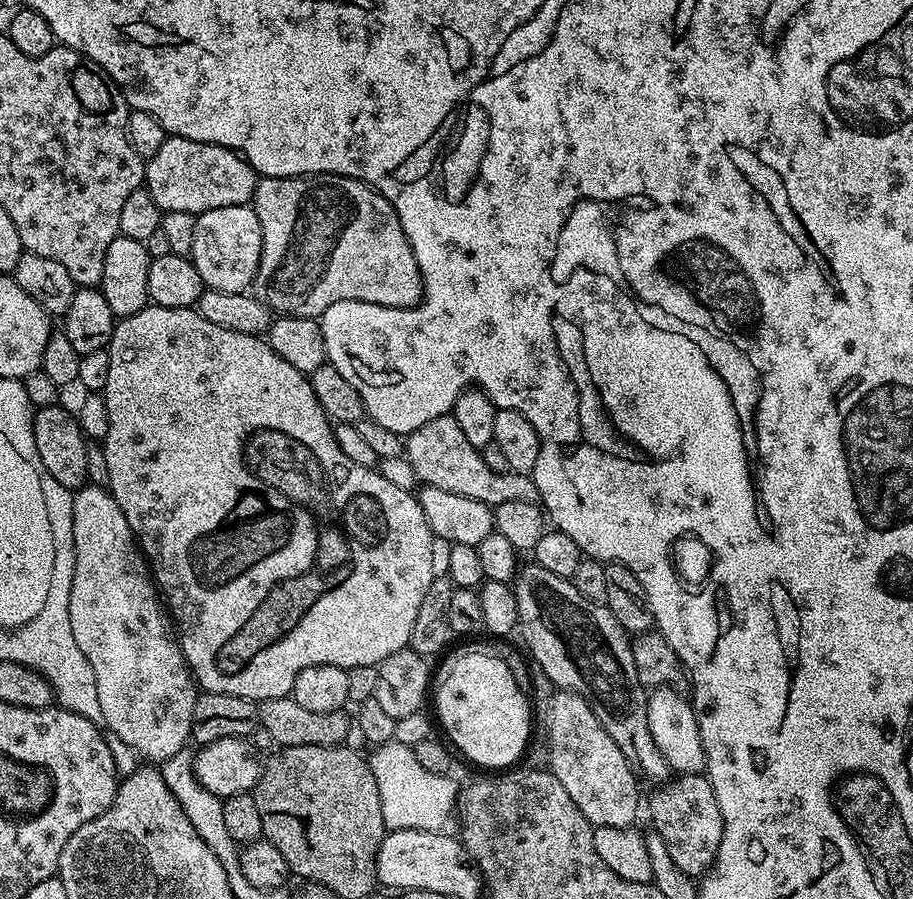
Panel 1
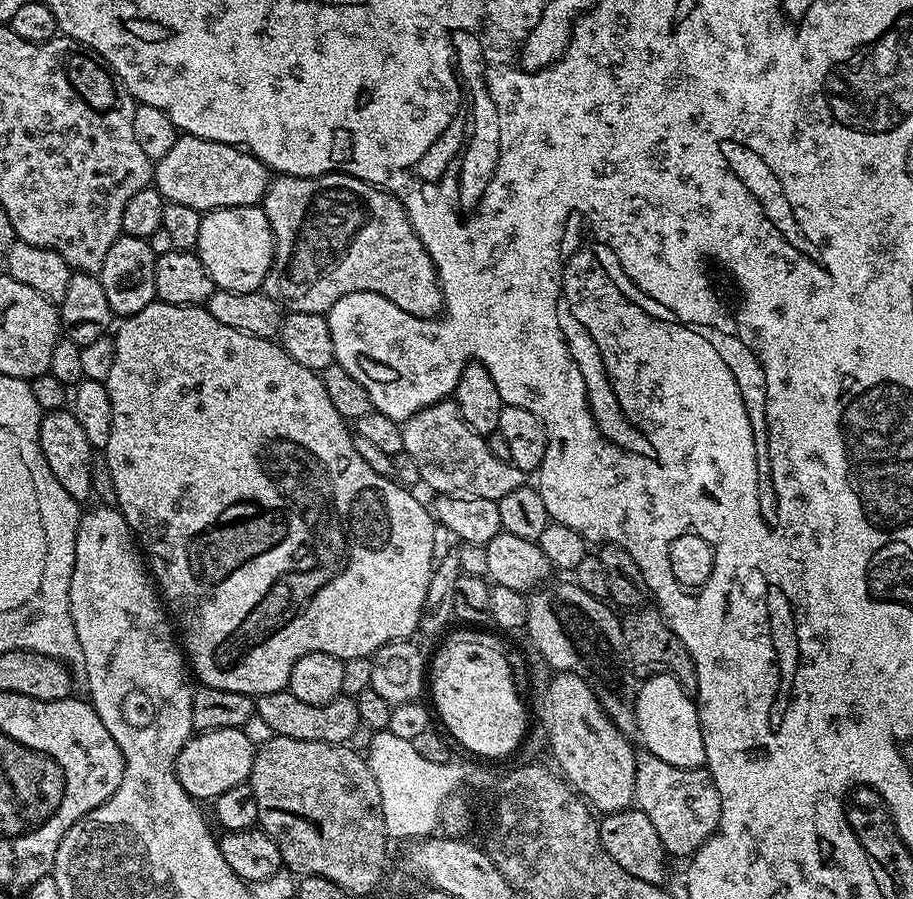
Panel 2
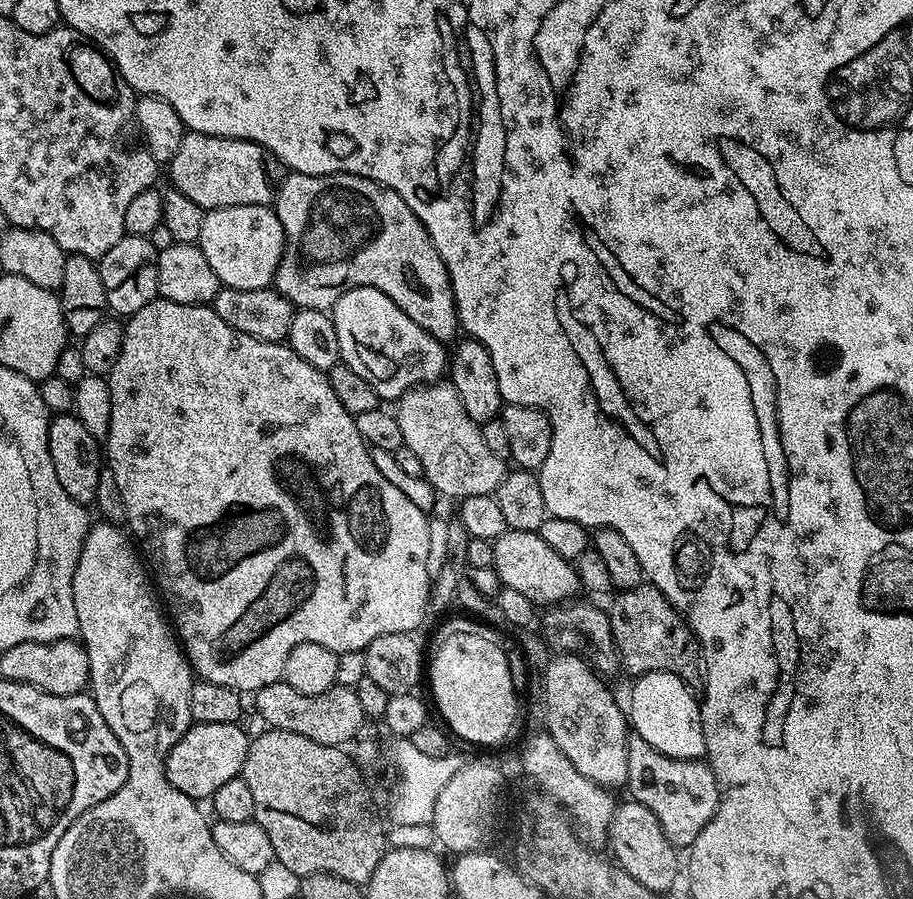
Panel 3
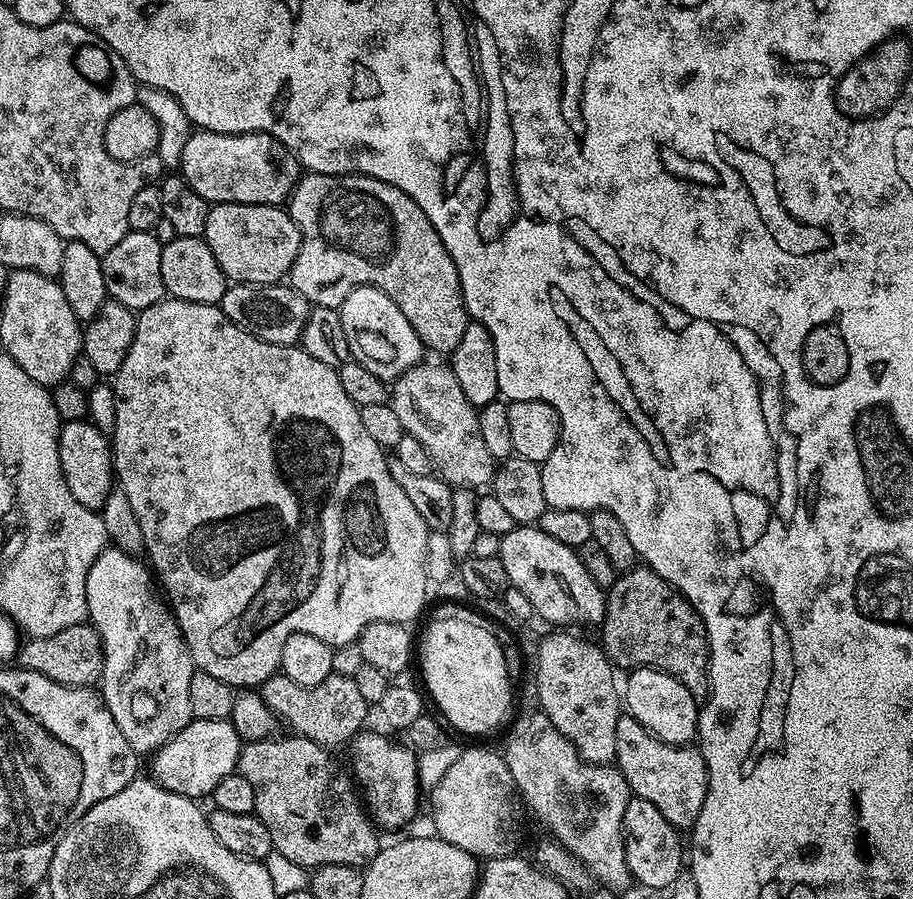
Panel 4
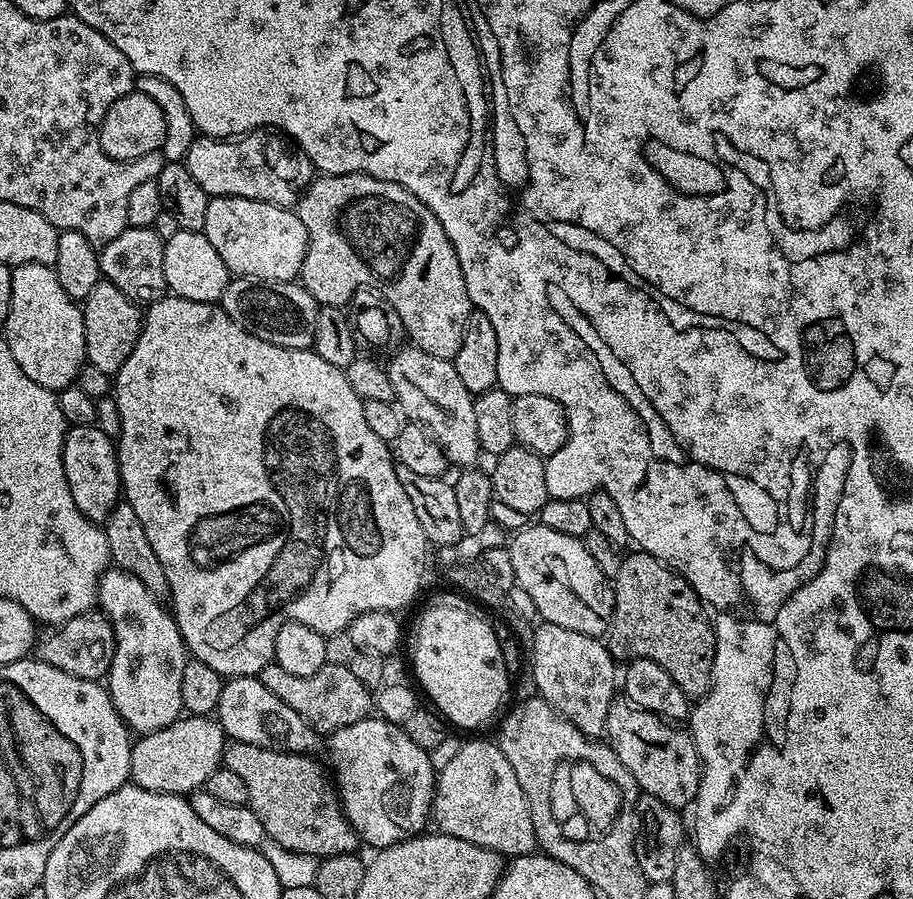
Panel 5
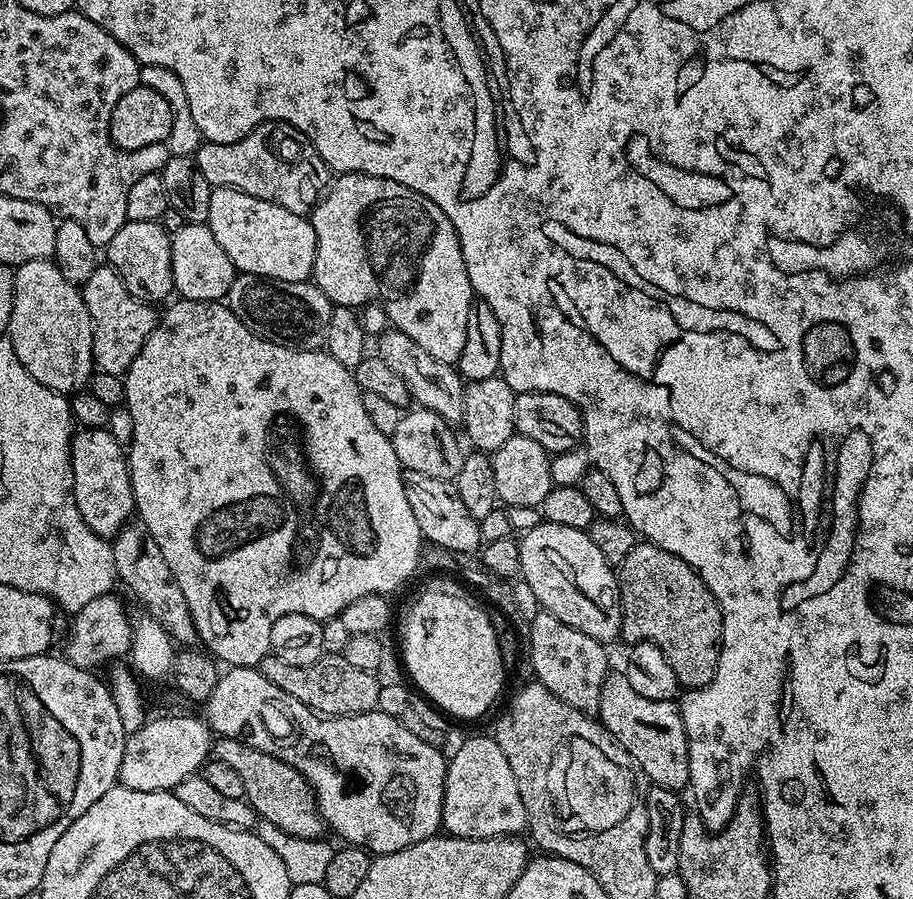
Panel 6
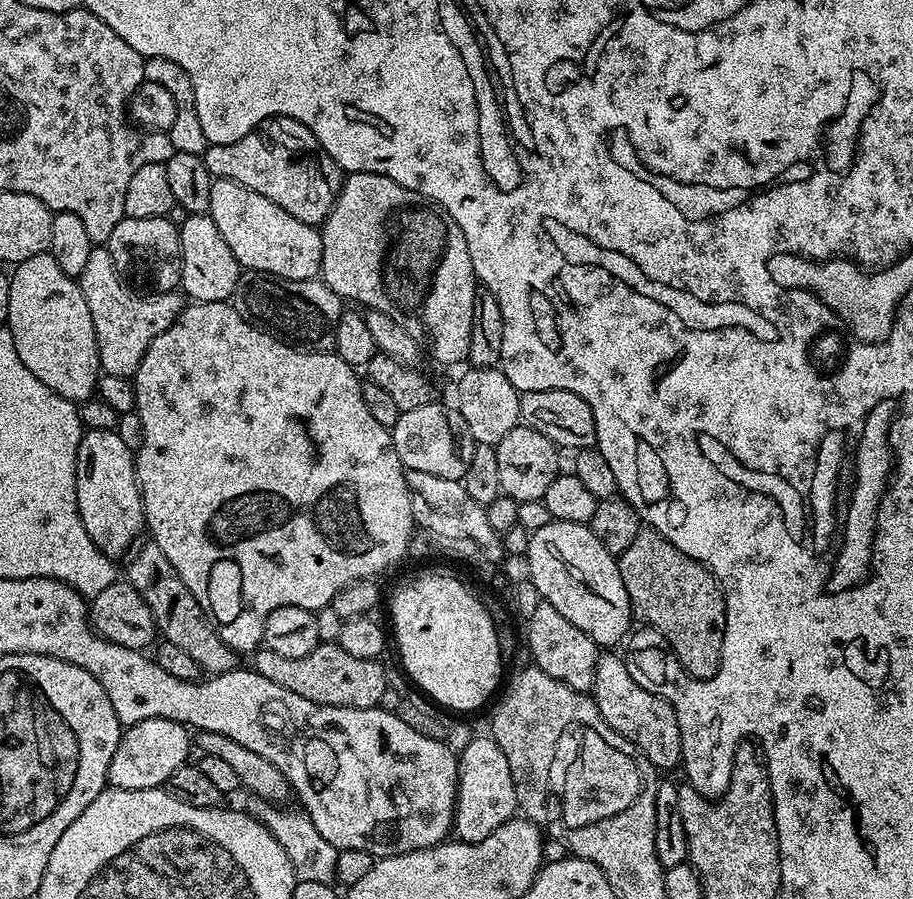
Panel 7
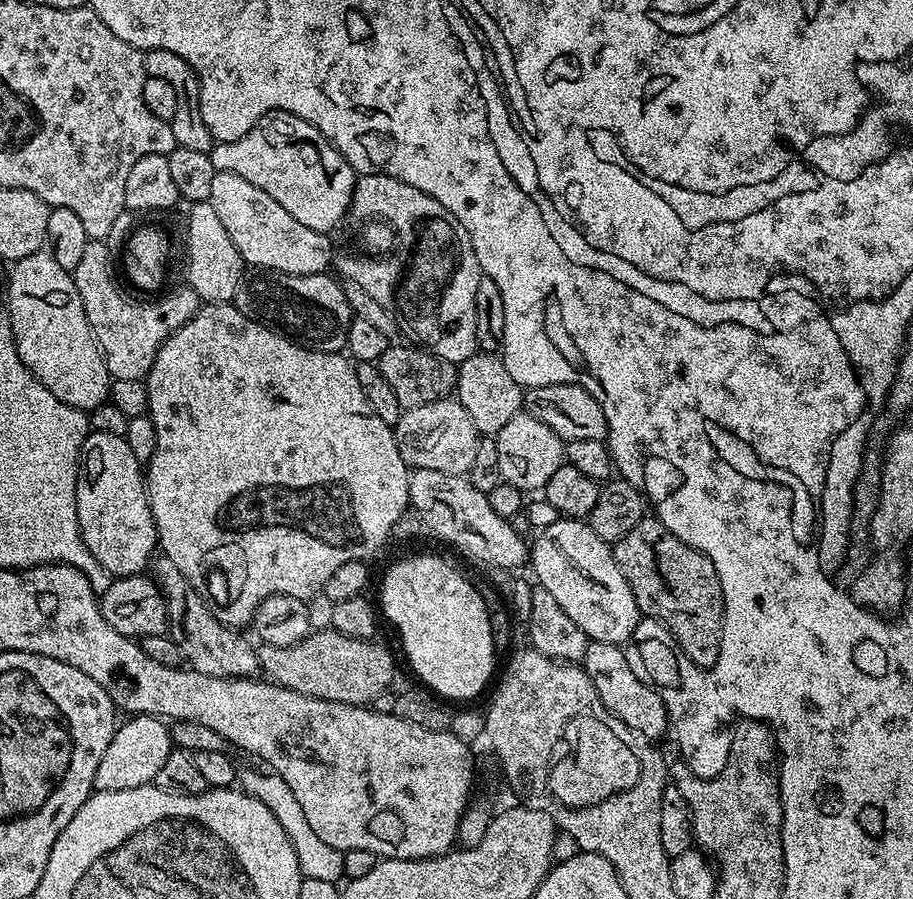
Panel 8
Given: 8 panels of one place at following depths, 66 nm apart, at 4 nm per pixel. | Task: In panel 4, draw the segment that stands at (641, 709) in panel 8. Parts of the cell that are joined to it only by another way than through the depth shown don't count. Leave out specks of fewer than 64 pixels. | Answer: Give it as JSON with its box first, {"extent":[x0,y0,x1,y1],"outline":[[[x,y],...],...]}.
{"extent":[614,714,708,829],"outline":[[[622,714],[618,718],[614,746],[614,764],[626,778],[629,793],[646,798],[646,802],[658,806],[666,822],[670,822],[676,829],[691,829],[702,810],[702,802],[706,802],[708,789],[708,771],[699,747],[667,744],[629,714]]]}

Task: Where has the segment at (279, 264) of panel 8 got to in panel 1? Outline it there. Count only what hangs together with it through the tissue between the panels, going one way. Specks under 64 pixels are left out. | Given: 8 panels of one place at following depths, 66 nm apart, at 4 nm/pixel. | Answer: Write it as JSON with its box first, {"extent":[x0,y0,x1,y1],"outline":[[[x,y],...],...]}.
{"extent":[190,204,262,293],"outline":[[[248,204],[218,206],[196,217],[194,246],[190,257],[205,289],[247,293],[253,287],[262,258],[262,226]]]}

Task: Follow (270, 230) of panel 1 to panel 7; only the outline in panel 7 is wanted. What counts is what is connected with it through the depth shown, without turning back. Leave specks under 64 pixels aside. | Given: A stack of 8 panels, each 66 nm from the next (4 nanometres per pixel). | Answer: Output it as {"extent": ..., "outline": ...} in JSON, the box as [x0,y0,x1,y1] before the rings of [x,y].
{"extent":[320,172,478,365],"outline":[[[349,172],[343,177],[340,193],[336,195],[334,206],[329,210],[327,218],[324,219],[320,228],[320,237],[322,238],[320,276],[324,284],[330,286],[330,290],[334,290],[334,294],[338,294],[345,301],[353,300],[356,304],[368,304],[364,306],[382,314],[390,314],[390,318],[394,318],[394,322],[398,322],[398,326],[402,326],[402,330],[406,330],[406,334],[410,334],[410,338],[414,338],[421,349],[427,355],[429,352],[438,363],[461,363],[463,365],[467,361],[470,342],[472,341],[474,298],[476,297],[478,281],[474,274],[474,262],[470,262],[470,250],[466,250],[466,238],[462,234],[458,222],[454,222],[454,218],[450,218],[450,214],[446,214],[444,208],[438,207],[434,201],[428,200],[422,194],[418,194],[406,186],[398,186],[398,182],[394,182],[382,174]]]}

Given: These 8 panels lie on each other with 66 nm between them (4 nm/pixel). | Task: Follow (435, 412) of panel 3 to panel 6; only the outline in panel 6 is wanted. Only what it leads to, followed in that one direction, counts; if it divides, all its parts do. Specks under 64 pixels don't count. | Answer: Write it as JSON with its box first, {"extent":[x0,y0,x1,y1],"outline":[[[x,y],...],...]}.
{"extent":[375,327,466,421],"outline":[[[389,327],[387,331],[381,334],[375,351],[382,358],[382,362],[386,362],[386,366],[390,366],[390,370],[394,370],[394,374],[398,374],[398,378],[402,378],[402,382],[406,382],[409,397],[419,407],[429,408],[444,420],[463,421],[466,384],[459,371],[451,364],[438,362],[438,358],[430,358],[430,354],[426,354],[426,350],[422,350],[422,346],[418,346],[418,342],[414,342],[414,338],[402,334],[397,328]]]}

